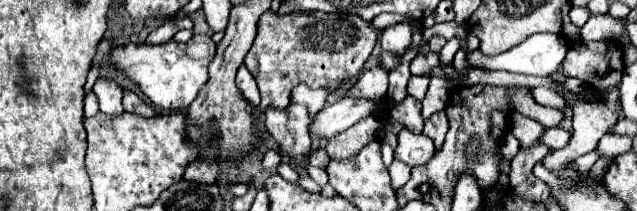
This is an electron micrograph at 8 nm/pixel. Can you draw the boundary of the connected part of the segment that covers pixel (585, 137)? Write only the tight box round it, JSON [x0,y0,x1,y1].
[543,94,619,170]

